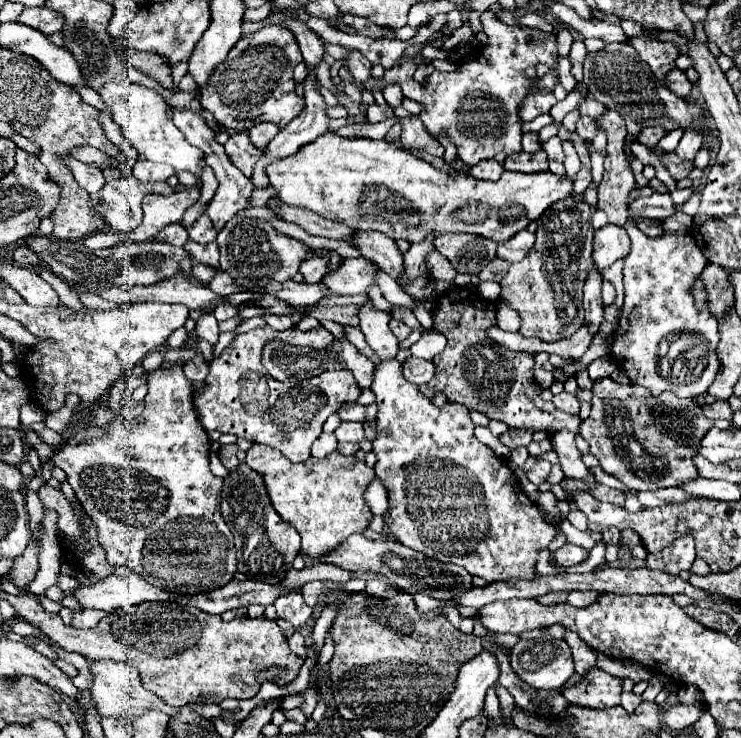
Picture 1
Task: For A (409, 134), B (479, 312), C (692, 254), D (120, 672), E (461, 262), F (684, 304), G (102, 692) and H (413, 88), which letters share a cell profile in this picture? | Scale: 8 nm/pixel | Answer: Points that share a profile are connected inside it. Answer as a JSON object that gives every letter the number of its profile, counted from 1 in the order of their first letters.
{"A":1,"B":2,"C":3,"D":4,"E":5,"F":3,"G":4,"H":6}

